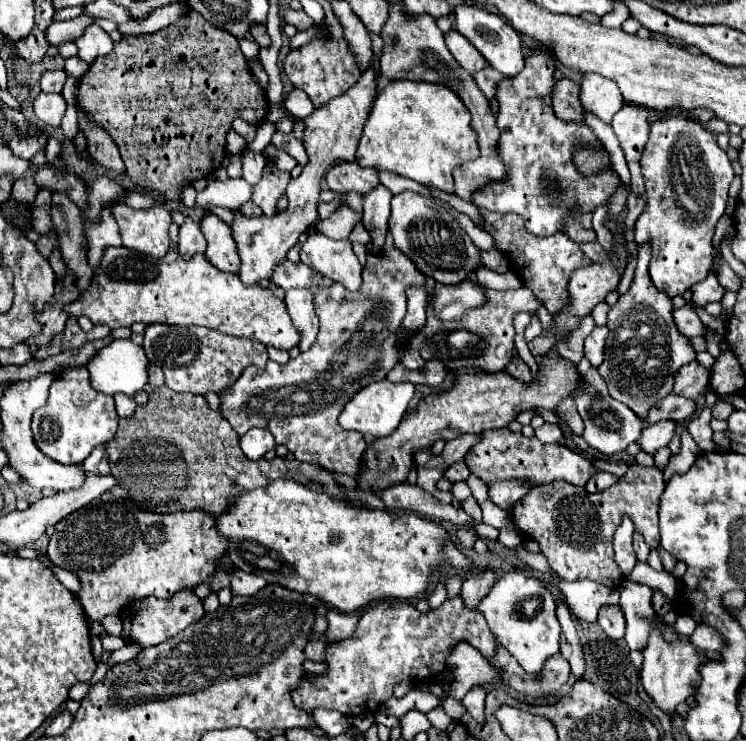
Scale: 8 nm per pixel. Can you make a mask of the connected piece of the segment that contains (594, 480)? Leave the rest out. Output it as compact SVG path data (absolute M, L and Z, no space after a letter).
M597 472L589 479L585 489L589 493L601 492L612 486L617 480L618 477L608 472Z

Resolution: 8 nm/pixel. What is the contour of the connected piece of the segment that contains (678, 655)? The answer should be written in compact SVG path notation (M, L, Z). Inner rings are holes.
M651 634L651 640L647 642L647 650L643 650L643 666L641 666L641 682L647 690L647 694L655 700L655 704L671 714L675 712L675 706L685 702L689 696L695 694L701 674L701 664L709 662L707 656L701 654L697 646L691 644L689 636L679 634L679 642L667 642L665 638L659 638L659 634Z

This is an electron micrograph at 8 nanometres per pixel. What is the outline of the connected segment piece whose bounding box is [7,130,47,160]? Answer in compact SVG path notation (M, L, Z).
M43 130L41 136L37 138L21 138L21 136L11 136L7 140L7 146L11 148L11 152L23 160L31 160L39 150L43 150L47 144L47 132Z

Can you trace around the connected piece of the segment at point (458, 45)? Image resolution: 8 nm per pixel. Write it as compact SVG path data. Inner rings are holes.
M451 30L449 34L445 34L445 42L447 42L447 48L453 54L453 58L471 74L475 74L487 66L485 58L479 54L479 50L475 50L475 46L471 46L471 42L467 42L467 38L463 38L459 32Z

